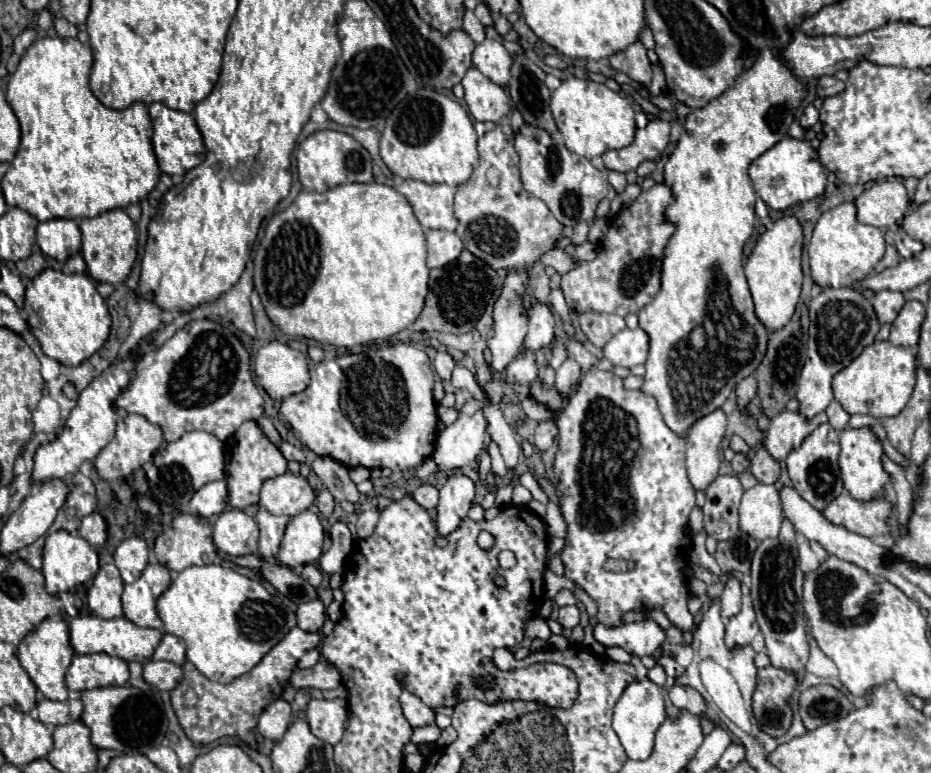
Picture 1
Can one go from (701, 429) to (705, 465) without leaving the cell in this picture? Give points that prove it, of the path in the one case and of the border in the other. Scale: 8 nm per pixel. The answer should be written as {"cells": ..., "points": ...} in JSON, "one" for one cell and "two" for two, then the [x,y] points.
{"cells":"one","points":[[701,447]]}

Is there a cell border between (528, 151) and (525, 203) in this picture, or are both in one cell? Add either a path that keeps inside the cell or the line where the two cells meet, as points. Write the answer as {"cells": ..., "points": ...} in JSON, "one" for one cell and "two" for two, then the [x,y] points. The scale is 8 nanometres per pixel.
{"cells":"two","points":[[515,131],[515,149],[519,156],[519,169],[524,188],[532,196],[543,200],[552,211],[552,214],[567,229]]}

